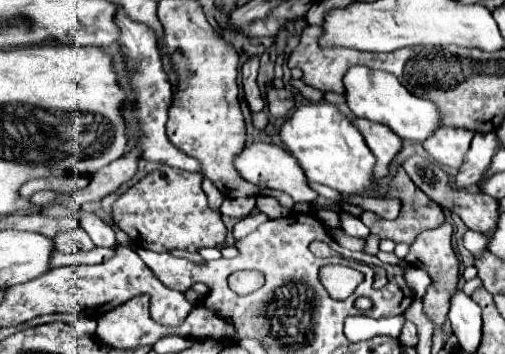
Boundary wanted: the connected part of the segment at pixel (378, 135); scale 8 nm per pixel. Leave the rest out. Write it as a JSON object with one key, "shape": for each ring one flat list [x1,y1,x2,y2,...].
{"shape":[[354,119,352,123,362,133,366,145,370,147,370,151,376,157,374,175,384,177,386,169,388,169,388,163,392,161,392,157,402,147,402,139,382,123,374,123,374,121,366,121,366,119]]}

